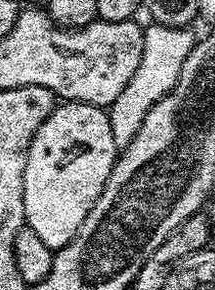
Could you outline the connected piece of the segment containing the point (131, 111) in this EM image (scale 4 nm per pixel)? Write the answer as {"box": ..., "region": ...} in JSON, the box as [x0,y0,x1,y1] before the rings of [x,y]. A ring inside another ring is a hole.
{"box":[108,23,196,150],"region":[[[149,23],[143,29],[144,45],[141,52],[140,65],[136,68],[135,75],[125,85],[124,91],[113,101],[108,108],[109,123],[112,129],[112,138],[116,146],[121,150],[131,143],[143,123],[144,116],[153,108],[166,94],[170,94],[179,79],[180,71],[184,61],[188,58],[196,41],[195,34],[187,27],[168,28],[167,25]]]}

